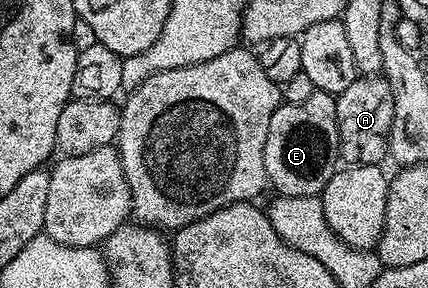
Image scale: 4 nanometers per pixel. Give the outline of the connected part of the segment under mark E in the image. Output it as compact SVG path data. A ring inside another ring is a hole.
M314 91L310 97L308 97L305 101L297 101L296 103L289 103L284 102L282 105L279 106L279 108L273 113L273 117L269 121L269 137L265 137L265 173L267 174L267 181L268 184L273 188L276 187L276 192L278 192L279 195L288 195L289 197L309 197L310 195L318 195L322 196L323 190L325 189L325 185L331 178L335 175L335 172L337 170L337 160L340 158L339 153L339 130L337 129L337 105L335 104L336 96L330 95L329 93L325 93L324 91Z

